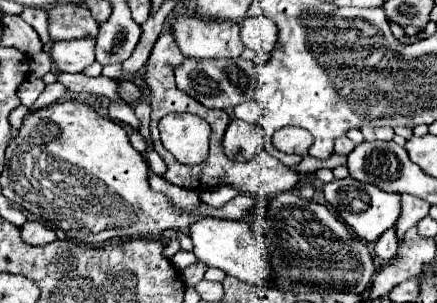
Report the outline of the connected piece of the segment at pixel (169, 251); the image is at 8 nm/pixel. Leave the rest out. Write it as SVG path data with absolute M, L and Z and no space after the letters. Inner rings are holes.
M167 230L167 232L165 232L165 238L167 238L167 244L165 244L163 254L165 254L165 258L171 260L171 258L181 250L179 240L177 240L177 232L175 232L175 230Z

